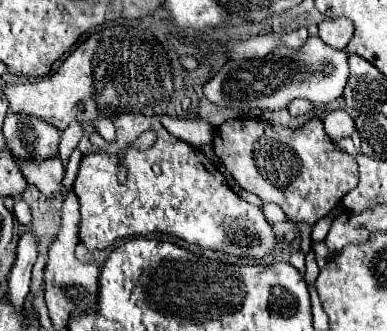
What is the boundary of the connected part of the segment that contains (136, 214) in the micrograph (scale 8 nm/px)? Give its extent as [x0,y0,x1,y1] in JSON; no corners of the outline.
[74,114,276,258]

